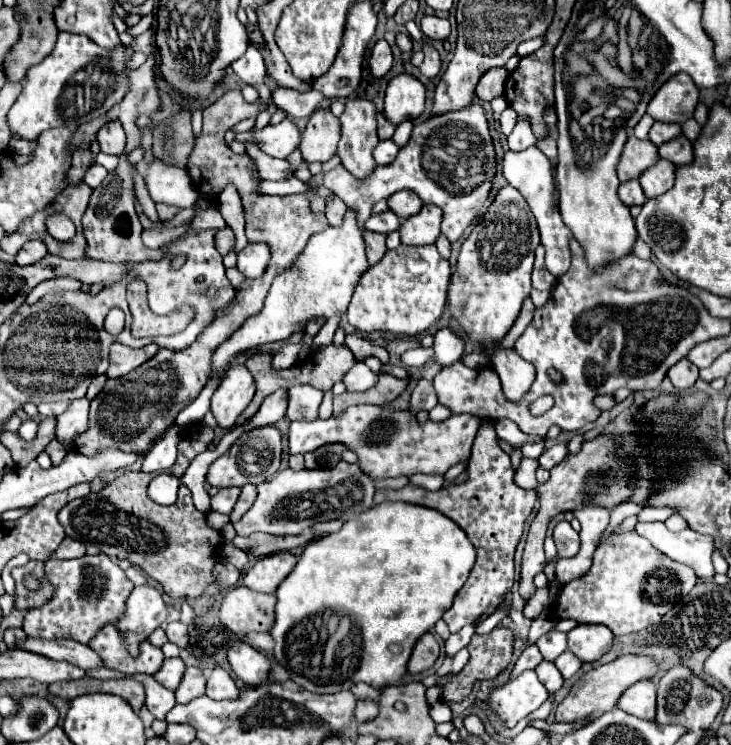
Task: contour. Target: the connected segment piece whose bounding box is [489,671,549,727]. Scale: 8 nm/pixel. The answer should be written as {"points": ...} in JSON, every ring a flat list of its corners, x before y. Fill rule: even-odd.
{"points":[[527,671,489,695,489,705,497,711,507,727,513,727,517,719,525,719,539,709,549,697,549,691,539,683,535,671]]}

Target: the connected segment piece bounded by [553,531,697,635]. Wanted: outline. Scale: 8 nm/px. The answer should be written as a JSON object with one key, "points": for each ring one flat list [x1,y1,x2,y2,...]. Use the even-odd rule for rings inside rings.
{"points":[[635,531,621,535,615,543,605,539,595,555,591,569,561,587,553,605,559,619,575,619,577,623,603,623,613,635,627,635,655,625,667,611,675,607,697,583,693,569,671,561,659,553,647,539]]}

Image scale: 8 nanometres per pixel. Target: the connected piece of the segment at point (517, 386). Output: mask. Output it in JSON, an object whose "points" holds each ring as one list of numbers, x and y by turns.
{"points":[[487,345,493,349,495,369,503,369,503,393,511,403,519,403,531,389,535,379,535,367,523,361,513,349,499,351,497,345]]}

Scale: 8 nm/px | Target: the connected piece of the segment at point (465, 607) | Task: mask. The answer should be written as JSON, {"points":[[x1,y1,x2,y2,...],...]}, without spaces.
{"points":[[483,423,479,427,467,473,469,473,469,479,465,483,447,485,435,493,415,485,407,485,399,491,383,489,375,493,375,503,405,501,405,503,437,509,439,513,453,519,467,533,469,541,475,545,477,561,475,561,475,567,471,569,467,585,459,589,451,609,443,613,443,619,449,625,451,633,457,633,461,627,469,623,481,623,483,619,487,619,497,609,503,595,513,587,515,547,523,535,523,523,531,515,535,499,537,499,537,491,521,489,515,485,513,481,515,469,511,467,509,455,499,447,499,439,497,439,493,423]]}

